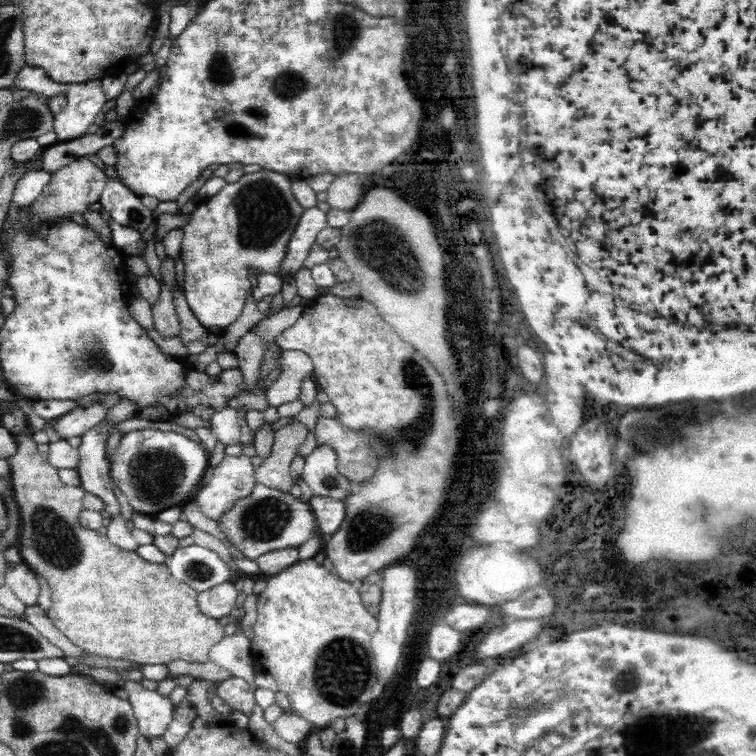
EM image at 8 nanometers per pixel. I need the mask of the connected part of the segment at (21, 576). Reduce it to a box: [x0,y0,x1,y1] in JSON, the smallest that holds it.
[5,562,39,607]

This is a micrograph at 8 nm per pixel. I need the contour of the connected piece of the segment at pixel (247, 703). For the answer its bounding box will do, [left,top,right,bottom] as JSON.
[216,677,255,717]

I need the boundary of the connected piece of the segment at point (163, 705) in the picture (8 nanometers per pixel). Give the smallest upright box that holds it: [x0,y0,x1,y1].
[121,680,174,741]

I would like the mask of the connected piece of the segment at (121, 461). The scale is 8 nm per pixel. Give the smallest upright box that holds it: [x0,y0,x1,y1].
[111,431,209,517]

